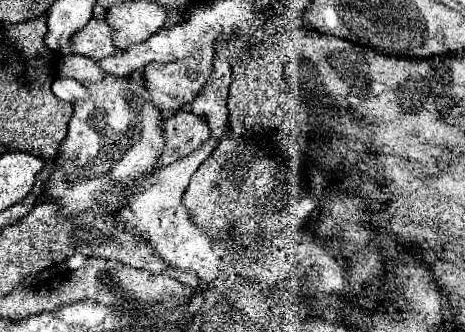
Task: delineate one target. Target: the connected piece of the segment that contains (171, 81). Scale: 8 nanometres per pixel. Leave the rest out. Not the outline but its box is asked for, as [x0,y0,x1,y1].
[145,42,213,116]

